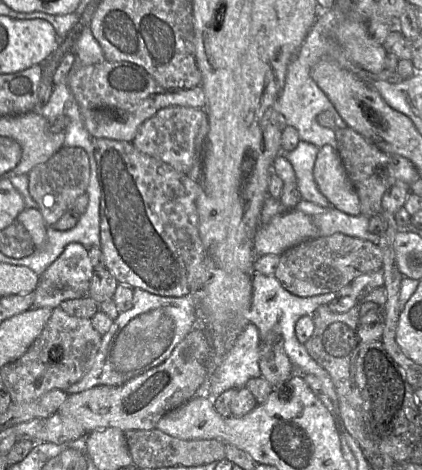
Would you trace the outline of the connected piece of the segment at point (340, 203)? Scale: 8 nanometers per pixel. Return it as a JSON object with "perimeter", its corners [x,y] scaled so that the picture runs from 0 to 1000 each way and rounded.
{"perimeter":[[[768,309],[756,315],[742,374],[756,406],[787,440],[834,460],[855,455],[851,419],[794,313]]]}

